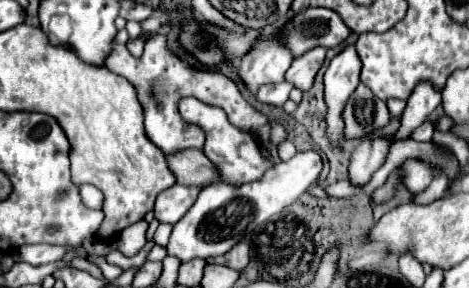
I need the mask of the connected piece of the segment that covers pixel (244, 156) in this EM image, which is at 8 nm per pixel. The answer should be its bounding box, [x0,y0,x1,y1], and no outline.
[178,98,274,186]

